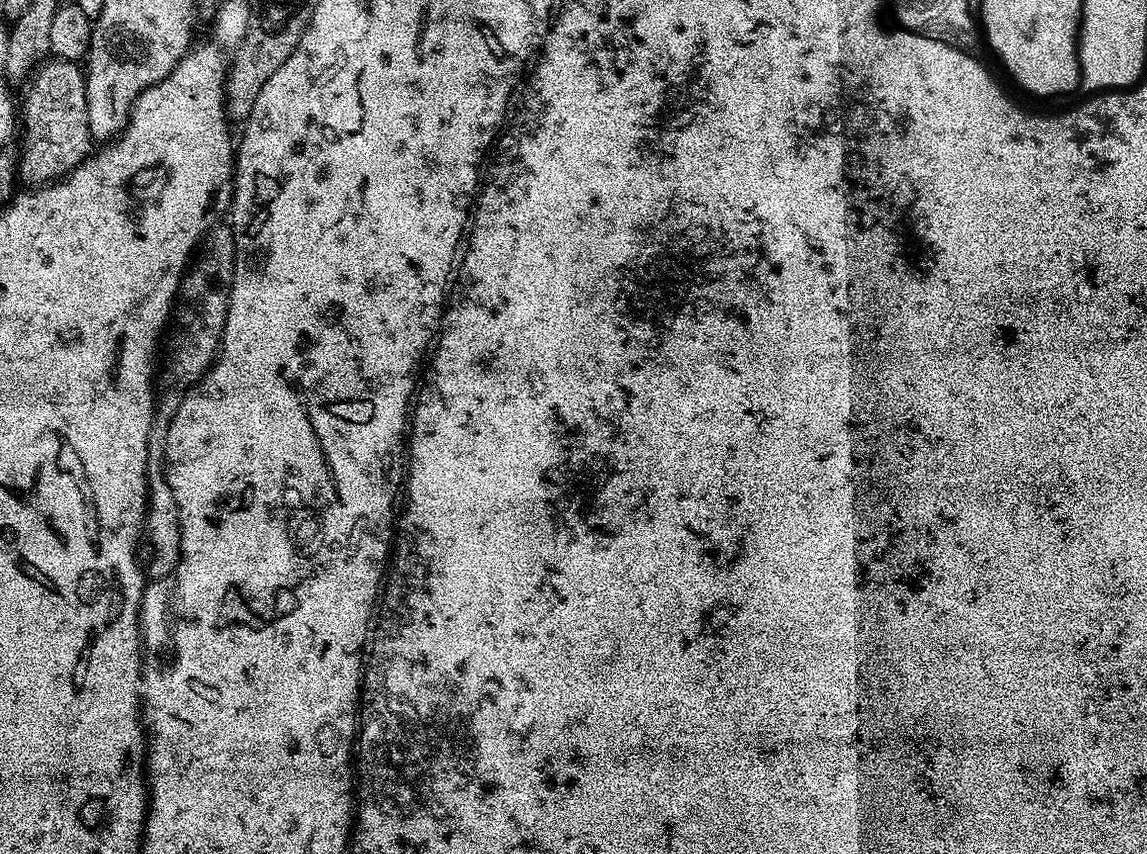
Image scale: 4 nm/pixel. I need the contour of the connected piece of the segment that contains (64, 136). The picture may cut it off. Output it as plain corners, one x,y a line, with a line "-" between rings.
51,59
33,73
20,105
24,136
19,149
17,171
28,186
42,186
68,175
92,148
89,134
89,104
85,96
85,73
75,61

